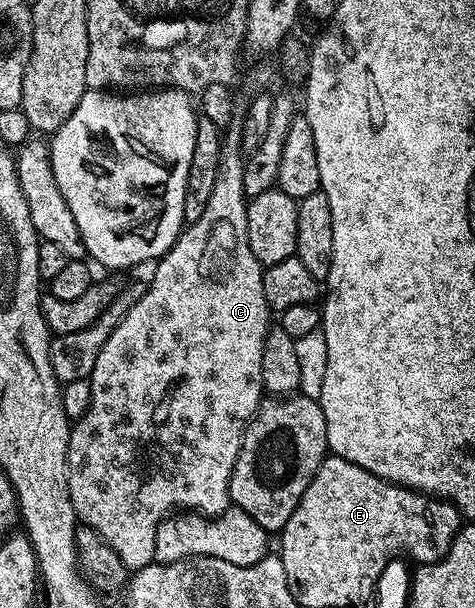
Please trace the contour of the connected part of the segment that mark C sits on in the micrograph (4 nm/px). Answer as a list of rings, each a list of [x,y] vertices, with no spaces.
[[[232,122],[222,133],[221,162],[217,170],[217,182],[213,185],[213,194],[209,194],[205,214],[199,220],[190,221],[175,239],[175,245],[164,256],[159,257],[154,265],[155,273],[150,273],[149,276],[151,282],[149,290],[129,310],[129,314],[121,318],[113,334],[109,334],[109,342],[101,346],[101,354],[97,354],[97,366],[93,366],[93,374],[89,381],[91,401],[85,414],[74,421],[71,429],[67,451],[67,477],[69,478],[69,498],[73,502],[73,510],[78,523],[98,528],[101,538],[105,538],[105,542],[109,542],[109,546],[117,550],[117,558],[125,562],[128,573],[131,574],[153,563],[157,526],[165,517],[172,515],[176,510],[190,510],[205,516],[219,516],[226,508],[232,507],[229,482],[243,445],[243,431],[265,396],[261,382],[261,350],[273,316],[265,302],[264,265],[259,263],[259,259],[249,246],[249,230],[247,229],[249,197],[245,194],[245,178],[243,177],[245,153],[241,146],[241,128],[242,123]]]

